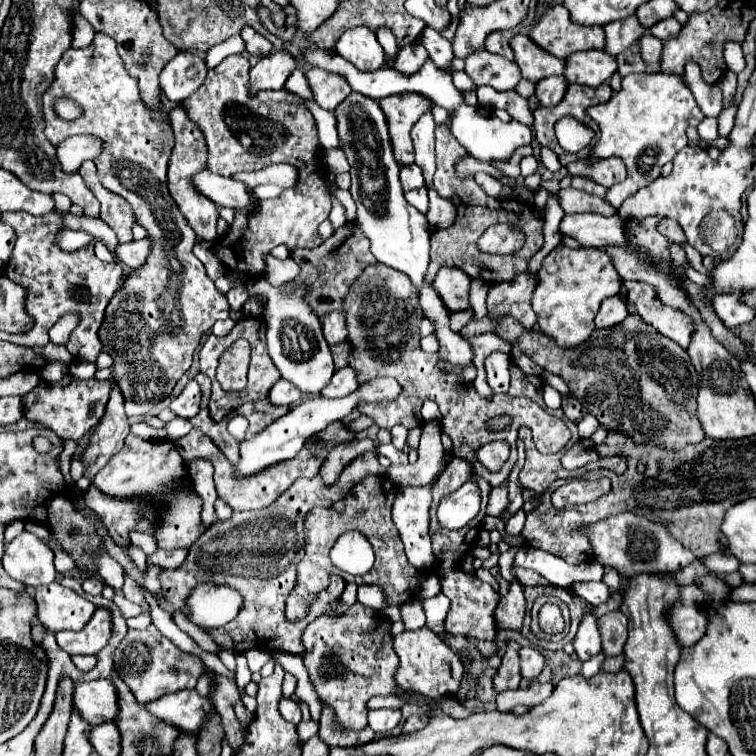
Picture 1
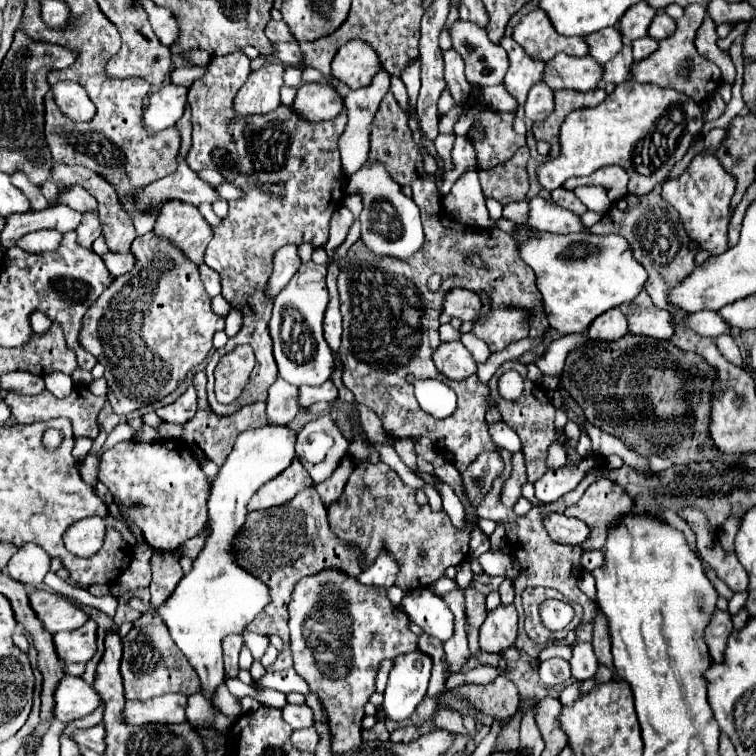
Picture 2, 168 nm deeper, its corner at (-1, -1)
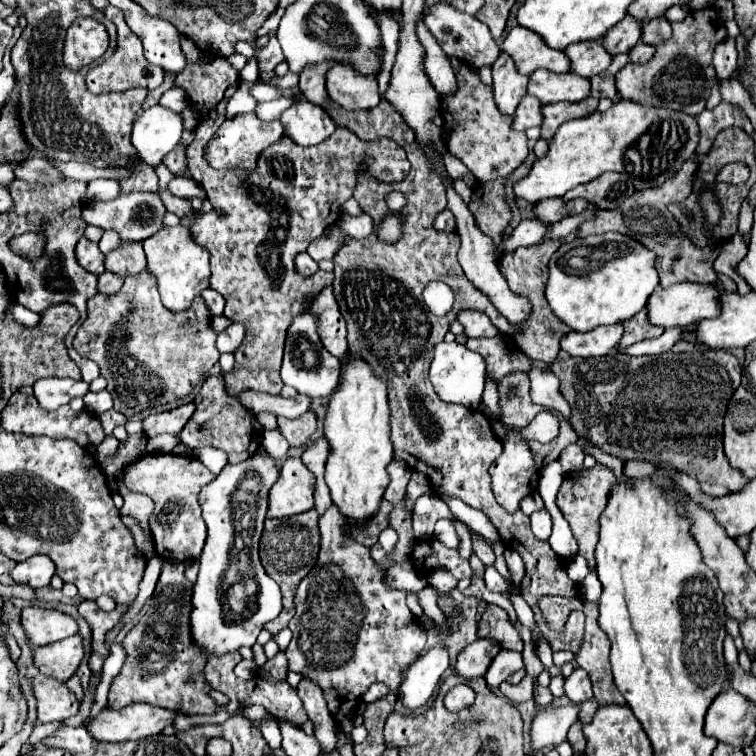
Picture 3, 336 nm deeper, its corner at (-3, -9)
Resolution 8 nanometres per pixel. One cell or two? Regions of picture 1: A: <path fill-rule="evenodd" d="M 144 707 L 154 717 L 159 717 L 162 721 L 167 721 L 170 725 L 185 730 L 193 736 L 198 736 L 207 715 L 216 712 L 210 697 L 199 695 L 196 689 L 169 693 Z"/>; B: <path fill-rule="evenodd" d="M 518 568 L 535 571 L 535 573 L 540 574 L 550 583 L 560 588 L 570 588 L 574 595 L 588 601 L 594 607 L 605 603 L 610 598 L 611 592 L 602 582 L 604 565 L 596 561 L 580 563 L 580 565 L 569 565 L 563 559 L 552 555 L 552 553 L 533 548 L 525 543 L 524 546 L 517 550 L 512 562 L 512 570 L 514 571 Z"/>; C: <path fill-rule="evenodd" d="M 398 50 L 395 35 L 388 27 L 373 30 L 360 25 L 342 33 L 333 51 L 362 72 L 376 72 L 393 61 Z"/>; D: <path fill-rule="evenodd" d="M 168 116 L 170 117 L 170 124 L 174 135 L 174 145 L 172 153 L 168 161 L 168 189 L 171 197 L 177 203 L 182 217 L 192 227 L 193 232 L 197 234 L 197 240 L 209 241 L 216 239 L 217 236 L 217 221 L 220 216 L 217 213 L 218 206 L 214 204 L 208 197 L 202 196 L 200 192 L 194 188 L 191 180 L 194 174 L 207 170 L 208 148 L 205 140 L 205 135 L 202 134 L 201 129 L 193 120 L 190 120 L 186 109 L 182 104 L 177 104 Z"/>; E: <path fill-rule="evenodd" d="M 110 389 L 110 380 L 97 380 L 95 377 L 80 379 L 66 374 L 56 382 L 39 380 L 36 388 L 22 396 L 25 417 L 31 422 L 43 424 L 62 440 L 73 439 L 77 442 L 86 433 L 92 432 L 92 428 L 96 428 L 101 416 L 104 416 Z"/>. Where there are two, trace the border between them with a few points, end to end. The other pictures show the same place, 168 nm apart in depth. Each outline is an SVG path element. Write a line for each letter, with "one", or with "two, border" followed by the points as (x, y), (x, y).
A: one
B: two, border (601, 580), (592, 579), (574, 582), (569, 587)
C: two, border (375, 30), (376, 40), (388, 60)
D: one
E: one

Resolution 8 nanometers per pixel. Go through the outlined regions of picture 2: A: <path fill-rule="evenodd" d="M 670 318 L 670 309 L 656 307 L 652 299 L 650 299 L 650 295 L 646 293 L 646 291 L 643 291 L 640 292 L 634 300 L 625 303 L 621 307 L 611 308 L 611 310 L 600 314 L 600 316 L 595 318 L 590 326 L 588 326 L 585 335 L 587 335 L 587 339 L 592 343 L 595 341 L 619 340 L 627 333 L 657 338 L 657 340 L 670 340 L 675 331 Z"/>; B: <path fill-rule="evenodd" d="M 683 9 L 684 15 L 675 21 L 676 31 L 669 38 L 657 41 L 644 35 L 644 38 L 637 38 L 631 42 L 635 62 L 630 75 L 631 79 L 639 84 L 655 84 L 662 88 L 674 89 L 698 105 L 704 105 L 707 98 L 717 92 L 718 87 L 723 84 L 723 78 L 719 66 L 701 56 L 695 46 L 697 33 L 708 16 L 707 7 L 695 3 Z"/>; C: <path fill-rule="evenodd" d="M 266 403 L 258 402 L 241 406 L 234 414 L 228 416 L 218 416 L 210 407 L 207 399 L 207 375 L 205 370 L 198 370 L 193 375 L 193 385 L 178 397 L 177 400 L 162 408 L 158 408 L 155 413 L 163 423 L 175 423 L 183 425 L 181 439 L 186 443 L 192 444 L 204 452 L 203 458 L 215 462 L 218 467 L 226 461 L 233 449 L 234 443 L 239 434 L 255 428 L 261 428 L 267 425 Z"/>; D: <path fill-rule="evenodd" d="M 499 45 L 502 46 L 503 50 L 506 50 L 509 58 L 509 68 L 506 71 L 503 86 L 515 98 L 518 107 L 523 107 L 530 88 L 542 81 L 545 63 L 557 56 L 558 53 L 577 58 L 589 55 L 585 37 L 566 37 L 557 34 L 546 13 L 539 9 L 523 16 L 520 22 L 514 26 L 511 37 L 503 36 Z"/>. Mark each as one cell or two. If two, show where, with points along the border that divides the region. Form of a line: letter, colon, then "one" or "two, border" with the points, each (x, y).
A: two, border (620, 307), (619, 310), (626, 319), (629, 332)
B: two, border (659, 41), (652, 53), (635, 61)
C: two, border (193, 384), (196, 393), (196, 411), (191, 418), (182, 424)
D: two, border (510, 37), (527, 55), (544, 63)

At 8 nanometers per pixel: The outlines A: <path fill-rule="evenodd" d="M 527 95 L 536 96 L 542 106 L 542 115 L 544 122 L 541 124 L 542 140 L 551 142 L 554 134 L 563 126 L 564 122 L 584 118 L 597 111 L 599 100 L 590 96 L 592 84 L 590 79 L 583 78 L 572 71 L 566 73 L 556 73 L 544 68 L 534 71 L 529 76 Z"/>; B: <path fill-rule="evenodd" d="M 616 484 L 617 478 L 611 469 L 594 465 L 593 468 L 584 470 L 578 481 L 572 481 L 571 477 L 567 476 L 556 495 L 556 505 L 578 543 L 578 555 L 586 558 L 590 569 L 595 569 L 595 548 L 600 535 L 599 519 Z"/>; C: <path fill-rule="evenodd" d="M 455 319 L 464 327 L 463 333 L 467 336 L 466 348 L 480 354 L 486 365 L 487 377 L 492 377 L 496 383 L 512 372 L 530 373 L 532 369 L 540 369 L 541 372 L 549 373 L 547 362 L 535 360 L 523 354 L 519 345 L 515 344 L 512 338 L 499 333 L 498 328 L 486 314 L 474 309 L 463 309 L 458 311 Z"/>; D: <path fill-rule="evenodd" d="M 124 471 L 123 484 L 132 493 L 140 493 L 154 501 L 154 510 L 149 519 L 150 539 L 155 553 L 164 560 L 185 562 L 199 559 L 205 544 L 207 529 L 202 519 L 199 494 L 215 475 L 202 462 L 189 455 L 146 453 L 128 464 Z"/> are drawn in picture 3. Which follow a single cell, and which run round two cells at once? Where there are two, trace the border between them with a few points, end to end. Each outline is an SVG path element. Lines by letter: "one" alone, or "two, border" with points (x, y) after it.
A: two, border (590, 96), (578, 101), (555, 101), (543, 105)
B: one
C: two, border (498, 333), (491, 336), (467, 337)
D: one

